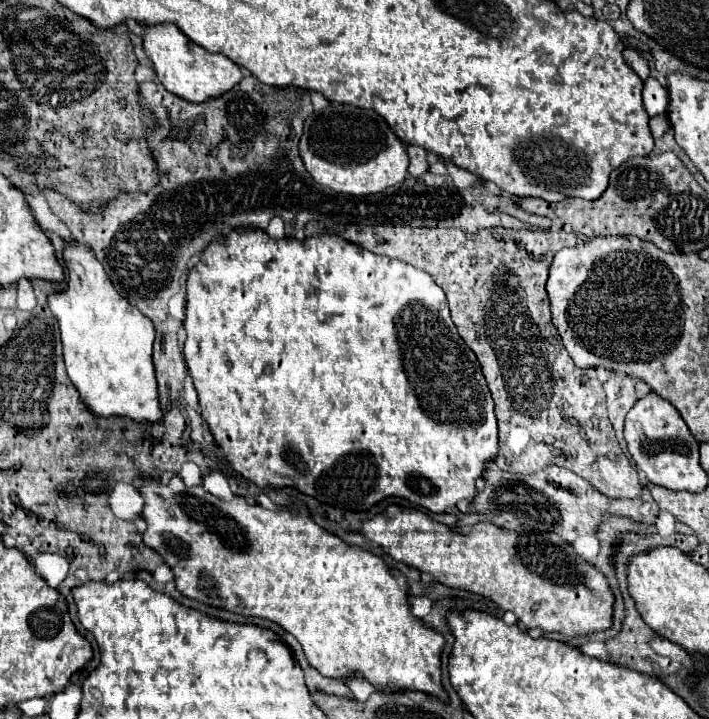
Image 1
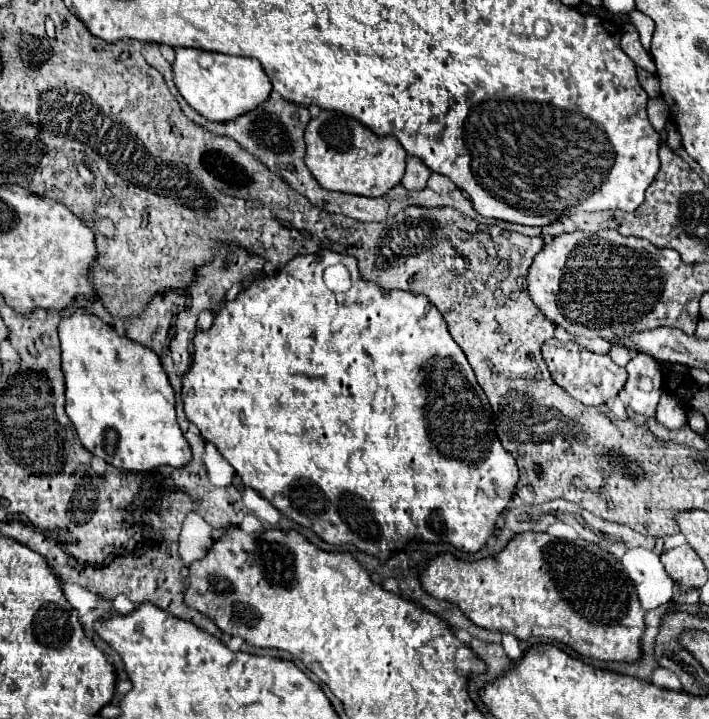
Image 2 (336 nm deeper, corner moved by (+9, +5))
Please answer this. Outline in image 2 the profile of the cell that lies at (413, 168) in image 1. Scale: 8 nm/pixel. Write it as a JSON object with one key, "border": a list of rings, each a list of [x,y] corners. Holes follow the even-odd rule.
{"border":[[[408,156],[406,160],[406,174],[402,178],[402,186],[408,190],[422,190],[426,186],[426,180],[430,176],[430,168],[414,156]]]}

